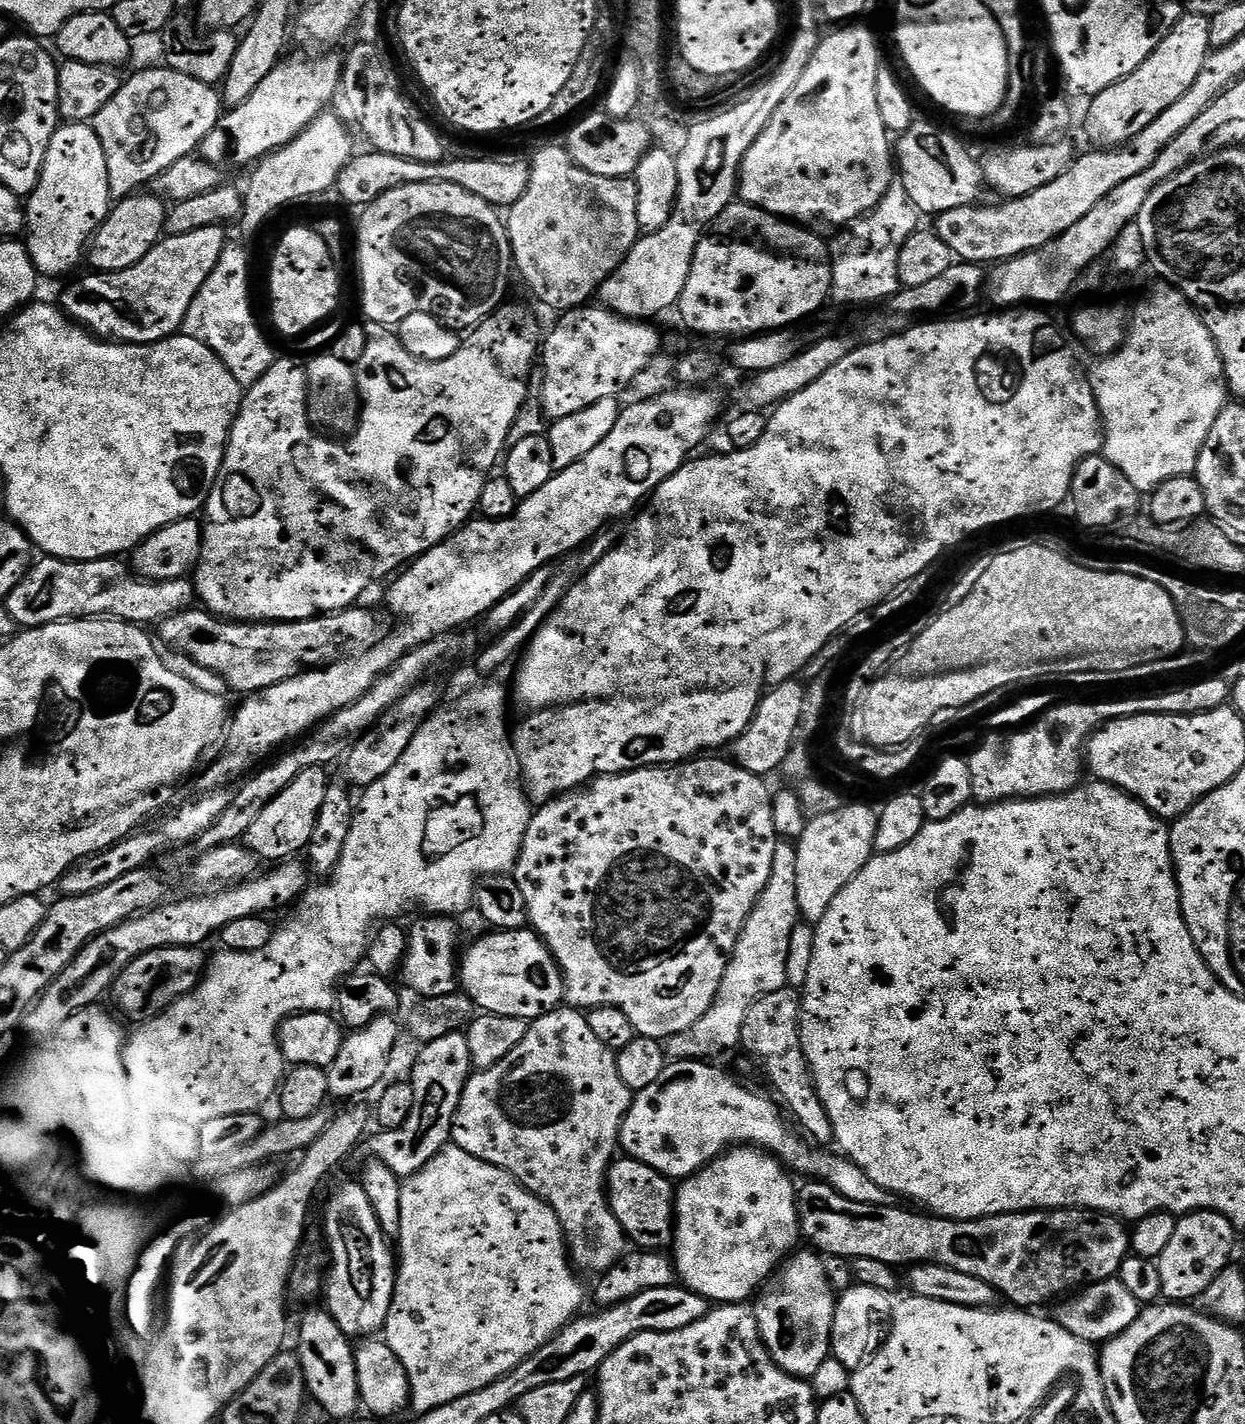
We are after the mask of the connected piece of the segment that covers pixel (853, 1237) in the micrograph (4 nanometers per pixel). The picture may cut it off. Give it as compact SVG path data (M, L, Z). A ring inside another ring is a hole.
M808 1182L805 1188L801 1187L798 1192L798 1203L800 1206L800 1230L805 1241L809 1240L811 1247L817 1253L825 1257L843 1256L849 1261L855 1262L862 1258L874 1258L874 1262L886 1262L893 1266L911 1266L913 1264L937 1264L938 1266L950 1266L950 1270L962 1270L962 1274L970 1274L974 1278L982 1278L982 1282L990 1282L1000 1291L1001 1297L1005 1301L1009 1300L1009 1305L1020 1310L1036 1310L1039 1304L1048 1304L1051 1300L1059 1301L1085 1286L1100 1283L1103 1280L1111 1280L1119 1273L1122 1262L1130 1254L1130 1232L1125 1221L1119 1216L1109 1216L1107 1212L1089 1212L1086 1208L1061 1208L1059 1210L1033 1210L1031 1212L1007 1212L997 1216L987 1216L977 1220L947 1220L945 1216L934 1216L925 1214L923 1211L907 1212L907 1207L891 1208L890 1206L870 1206L862 1202L850 1202L838 1190L834 1190L828 1184L819 1182Z

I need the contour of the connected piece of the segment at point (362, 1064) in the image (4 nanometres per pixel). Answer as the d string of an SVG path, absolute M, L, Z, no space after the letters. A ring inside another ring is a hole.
M395 1015L383 1016L370 1022L370 1026L349 1031L345 1035L342 1050L338 1050L338 1058L334 1058L334 1062L326 1070L328 1095L333 1101L352 1100L355 1096L366 1095L367 1092L375 1093L385 1083L384 1075L388 1072L392 1051L400 1040L400 1028L396 1025L396 1019Z

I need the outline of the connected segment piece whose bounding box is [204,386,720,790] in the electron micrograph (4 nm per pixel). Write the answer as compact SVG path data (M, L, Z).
M680 386L677 389L677 392L664 392L661 396L640 400L629 408L628 405L621 407L618 422L614 422L614 430L610 430L610 434L606 434L606 438L602 438L602 442L598 442L598 446L594 446L594 450L590 450L586 458L574 462L574 466L559 469L556 475L550 478L550 482L542 486L542 490L523 497L510 518L473 518L463 528L456 529L441 544L426 550L426 554L407 565L387 585L388 608L398 619L404 621L393 632L391 629L373 648L337 660L335 664L326 664L323 668L299 672L294 678L286 678L286 682L278 682L278 686L270 686L255 694L245 695L241 699L244 701L241 702L240 709L237 712L235 709L226 729L228 749L213 762L212 769L204 776L205 789L223 789L228 779L236 780L243 772L251 773L261 763L259 760L263 756L271 757L289 742L311 732L317 724L327 720L338 710L355 704L356 700L370 691L380 677L387 674L407 652L420 644L430 642L435 636L455 633L460 630L456 628L470 623L471 620L479 621L499 600L506 598L506 594L510 594L519 584L526 582L526 578L530 578L534 570L549 567L553 563L551 560L559 561L583 548L596 533L605 531L606 526L611 525L608 524L611 520L620 520L628 515L631 517L637 511L636 503L639 500L647 501L656 487L666 482L666 478L673 476L695 453L692 451L707 438L712 423L720 416L720 396L711 392L711 387Z

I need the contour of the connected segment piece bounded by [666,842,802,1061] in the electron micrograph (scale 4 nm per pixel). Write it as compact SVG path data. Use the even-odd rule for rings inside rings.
M792 842L777 843L774 850L774 870L770 870L770 882L758 898L746 926L736 943L736 952L722 974L722 986L708 1013L688 1032L672 1036L666 1041L666 1051L673 1061L704 1060L716 1058L719 1052L741 1047L742 1026L746 1026L746 1014L750 1006L774 990L782 990L788 984L786 958L790 954L790 934L794 934L802 917L798 910L798 858Z

